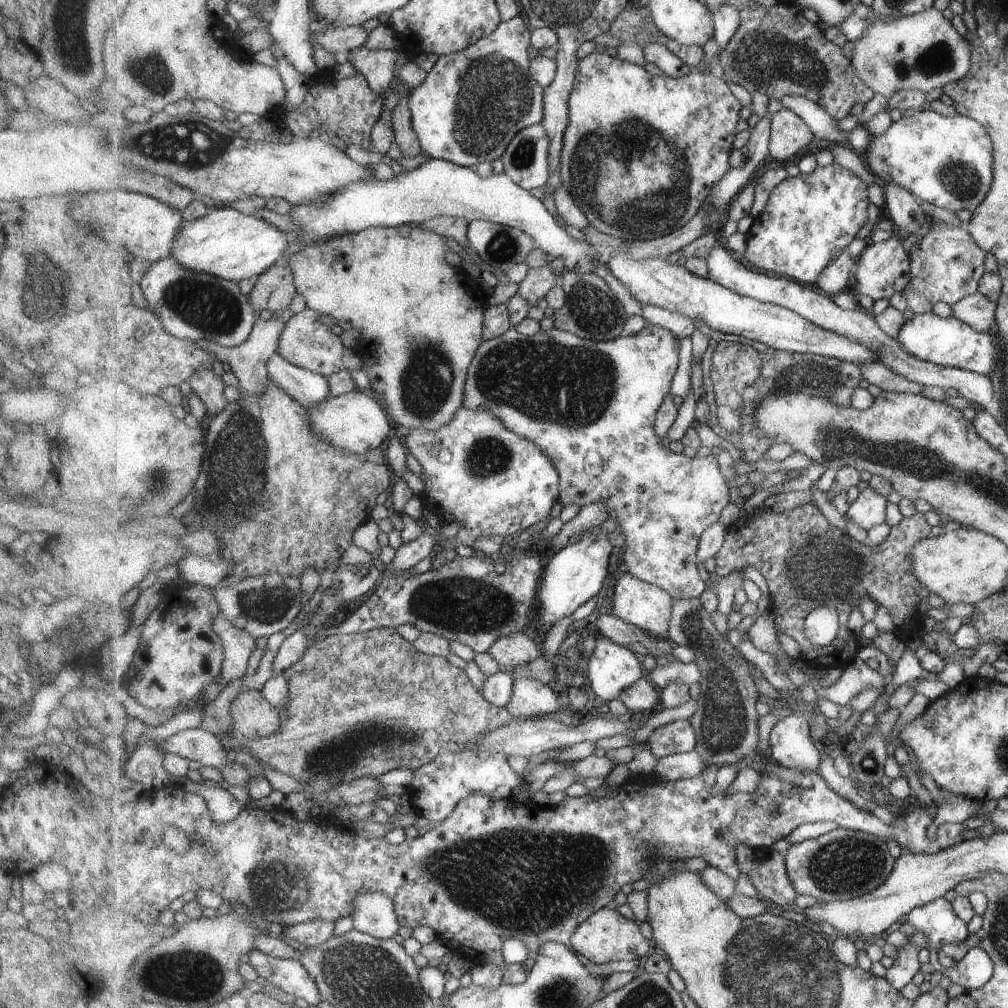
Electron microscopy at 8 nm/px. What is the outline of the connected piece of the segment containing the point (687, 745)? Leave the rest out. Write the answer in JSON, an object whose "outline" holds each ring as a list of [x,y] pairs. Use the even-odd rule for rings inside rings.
{"outline":[[[689,719],[676,720],[655,729],[647,738],[649,750],[657,759],[696,750],[697,733]]]}

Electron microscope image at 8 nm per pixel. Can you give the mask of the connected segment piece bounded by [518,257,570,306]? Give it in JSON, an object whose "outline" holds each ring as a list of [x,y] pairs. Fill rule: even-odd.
{"outline":[[[549,257],[548,263],[539,268],[529,268],[523,282],[519,283],[518,292],[529,302],[529,306],[543,306],[544,299],[553,288],[563,282],[569,270],[564,269],[562,273],[555,273],[550,264],[553,258]]]}

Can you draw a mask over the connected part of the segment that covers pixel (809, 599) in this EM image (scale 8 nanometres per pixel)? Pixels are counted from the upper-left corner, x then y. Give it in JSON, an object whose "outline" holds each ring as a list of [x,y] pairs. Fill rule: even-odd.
{"outline":[[[809,502],[805,504],[799,504],[799,507],[789,510],[776,510],[772,512],[770,508],[758,508],[751,512],[746,518],[741,518],[737,520],[732,526],[729,527],[726,544],[723,545],[723,548],[719,550],[716,554],[717,558],[717,568],[716,572],[721,577],[727,577],[728,575],[733,574],[733,572],[737,571],[739,573],[743,573],[744,568],[754,567],[756,570],[760,572],[760,574],[766,579],[768,588],[769,588],[769,598],[770,598],[770,609],[774,612],[775,615],[775,624],[779,629],[779,632],[787,635],[793,640],[797,640],[799,642],[799,646],[801,646],[800,657],[807,661],[811,666],[821,667],[821,668],[835,668],[835,662],[837,660],[843,660],[843,664],[845,664],[845,626],[849,626],[847,624],[847,620],[849,620],[849,612],[853,612],[859,604],[861,604],[861,600],[863,598],[870,598],[879,606],[884,606],[887,611],[890,613],[890,616],[893,620],[893,624],[895,625],[895,631],[898,632],[898,635],[903,639],[913,639],[922,635],[919,631],[922,629],[925,620],[921,616],[922,612],[922,602],[919,600],[919,578],[913,574],[913,564],[911,564],[911,558],[909,558],[909,554],[913,552],[913,548],[921,542],[921,540],[928,539],[931,536],[931,526],[929,526],[929,522],[925,520],[925,516],[923,513],[915,513],[912,517],[903,517],[897,525],[891,527],[890,533],[888,537],[877,546],[868,546],[866,543],[861,544],[855,538],[851,538],[851,536],[843,534],[843,532],[839,532],[837,528],[833,528],[831,524],[829,524],[829,520],[827,520],[827,516],[821,512],[821,510],[817,509],[813,505],[810,505]],[[821,606],[829,606],[829,608],[833,608],[839,612],[840,616],[840,631],[837,637],[837,640],[833,642],[833,646],[814,646],[813,642],[809,640],[809,636],[805,634],[805,620],[807,620],[807,616],[813,612],[816,608]]]}

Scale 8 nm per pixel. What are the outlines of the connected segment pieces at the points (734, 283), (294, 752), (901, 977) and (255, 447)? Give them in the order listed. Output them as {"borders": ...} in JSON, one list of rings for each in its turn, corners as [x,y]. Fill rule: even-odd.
{"borders":[[[[720,239],[720,243],[715,246],[715,250],[711,250],[711,256],[706,260],[710,270],[709,279],[712,281],[733,289],[743,296],[793,309],[793,312],[800,313],[801,316],[813,321],[813,324],[817,324],[821,328],[849,337],[849,340],[860,341],[861,344],[865,344],[865,348],[872,348],[873,354],[879,358],[879,363],[891,368],[895,374],[899,374],[899,376],[917,384],[933,385],[945,390],[957,390],[971,405],[975,405],[977,409],[982,408],[991,412],[1001,424],[1005,424],[1005,412],[1003,412],[1003,404],[1005,404],[1003,394],[1005,392],[995,390],[993,377],[962,368],[939,366],[935,363],[925,362],[916,356],[911,356],[896,338],[891,338],[887,332],[881,330],[872,314],[865,314],[857,308],[855,310],[840,308],[833,302],[833,297],[823,294],[814,285],[803,286],[801,282],[787,280],[787,277],[775,278],[775,276],[767,276],[763,272],[755,272],[755,270],[747,268],[745,264],[741,264],[739,260],[735,260],[733,254],[727,249],[724,240]]],[[[381,627],[361,633],[336,634],[321,639],[307,648],[303,656],[293,666],[290,666],[289,670],[284,672],[283,677],[288,680],[290,690],[289,706],[287,706],[287,710],[280,710],[281,730],[277,734],[271,734],[271,736],[263,737],[259,740],[247,740],[241,734],[221,736],[221,740],[223,740],[223,744],[225,744],[225,748],[229,752],[237,750],[237,748],[245,750],[261,764],[271,766],[271,768],[292,776],[298,782],[301,782],[302,790],[306,790],[307,793],[285,796],[281,805],[283,809],[289,810],[299,822],[309,822],[314,819],[313,816],[310,817],[309,815],[309,809],[314,804],[317,805],[317,803],[311,801],[312,796],[321,792],[329,793],[333,786],[337,786],[341,782],[353,782],[353,780],[359,780],[359,778],[364,776],[376,778],[398,768],[409,768],[413,773],[417,772],[419,768],[423,768],[431,760],[437,760],[437,756],[441,756],[441,752],[451,752],[451,754],[465,753],[467,744],[473,744],[473,742],[481,740],[481,736],[485,736],[485,734],[497,730],[499,726],[505,726],[505,724],[511,724],[514,721],[514,716],[507,710],[507,707],[493,706],[488,700],[485,700],[480,689],[469,678],[468,672],[465,672],[465,668],[457,668],[445,658],[429,656],[419,652],[415,648],[414,643],[407,642],[393,627]]],[[[907,937],[905,945],[898,948],[899,954],[895,958],[895,964],[887,970],[884,976],[899,991],[911,983],[915,974],[921,970],[921,962],[917,958],[917,953],[921,948],[911,941],[913,941],[913,937]]],[[[271,377],[263,390],[263,394],[259,396],[251,396],[251,394],[242,394],[238,401],[231,401],[227,408],[216,416],[210,418],[204,424],[206,431],[206,453],[204,454],[204,463],[202,472],[197,479],[195,488],[195,503],[193,508],[199,516],[201,528],[203,532],[215,532],[219,534],[219,538],[223,540],[223,548],[219,552],[219,556],[223,556],[227,562],[235,564],[235,570],[231,576],[227,576],[220,584],[241,584],[242,580],[253,578],[253,576],[265,576],[265,574],[281,574],[281,576],[291,576],[291,578],[299,578],[305,572],[306,568],[312,567],[319,575],[323,568],[329,563],[340,564],[341,554],[353,544],[353,536],[355,530],[367,520],[371,519],[371,512],[378,504],[378,496],[391,488],[391,480],[393,480],[393,470],[388,464],[386,450],[384,447],[376,448],[363,455],[349,454],[343,452],[339,448],[335,448],[333,444],[329,444],[327,440],[323,440],[321,436],[317,436],[317,431],[313,432],[313,422],[309,420],[309,414],[305,410],[304,404],[296,398],[289,396],[284,388],[277,386]]]]}

